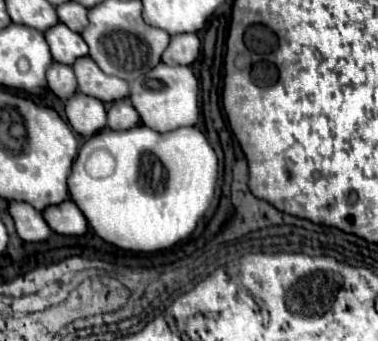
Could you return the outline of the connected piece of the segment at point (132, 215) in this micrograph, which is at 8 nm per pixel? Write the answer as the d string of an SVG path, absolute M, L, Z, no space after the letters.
M138 125L128 131L106 129L90 137L82 145L72 165L68 177L68 189L72 201L80 207L80 211L84 213L84 217L88 219L90 227L96 231L98 237L126 251L152 253L176 245L196 229L198 221L210 207L210 201L216 191L216 181L218 181L218 157L208 139L196 127L180 127L180 131L172 131L172 135L156 135L156 131Z

